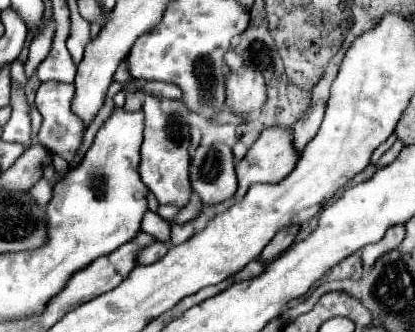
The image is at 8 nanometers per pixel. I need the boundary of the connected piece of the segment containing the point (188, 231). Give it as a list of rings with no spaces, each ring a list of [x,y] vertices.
[[[189,221],[189,223],[185,223],[185,225],[173,225],[173,227],[171,227],[171,247],[187,241],[193,233],[195,233],[193,221]]]

